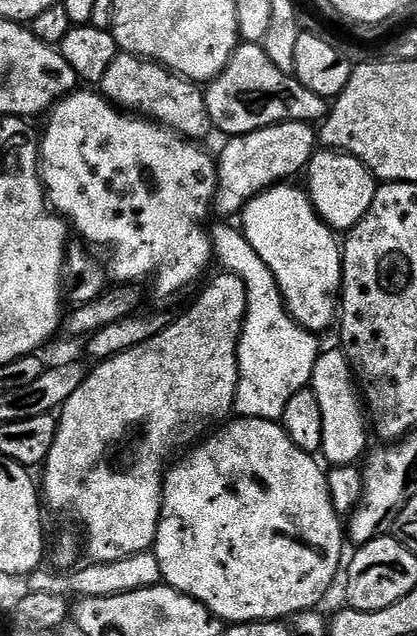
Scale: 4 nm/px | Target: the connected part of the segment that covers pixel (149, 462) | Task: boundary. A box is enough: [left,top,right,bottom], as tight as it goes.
[40,272,246,562]

